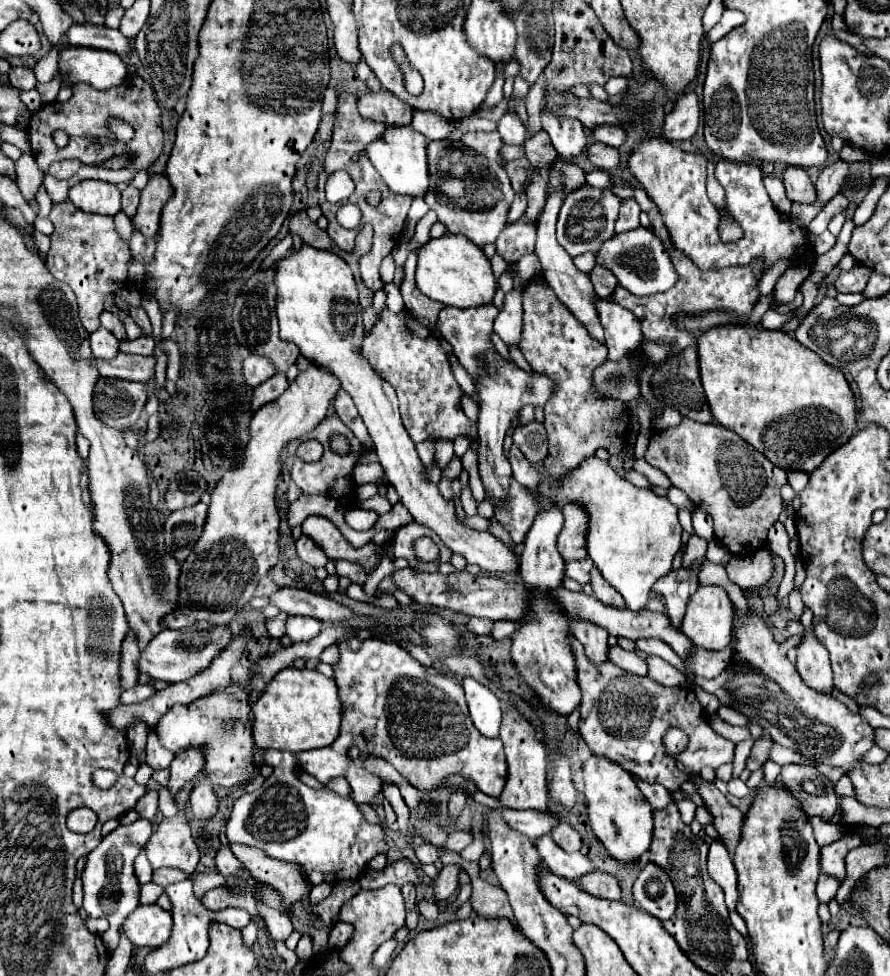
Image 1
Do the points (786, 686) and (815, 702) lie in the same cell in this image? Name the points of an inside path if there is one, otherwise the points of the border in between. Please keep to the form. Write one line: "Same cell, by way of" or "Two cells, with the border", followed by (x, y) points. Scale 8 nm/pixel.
Same cell, by way of (808, 697)

